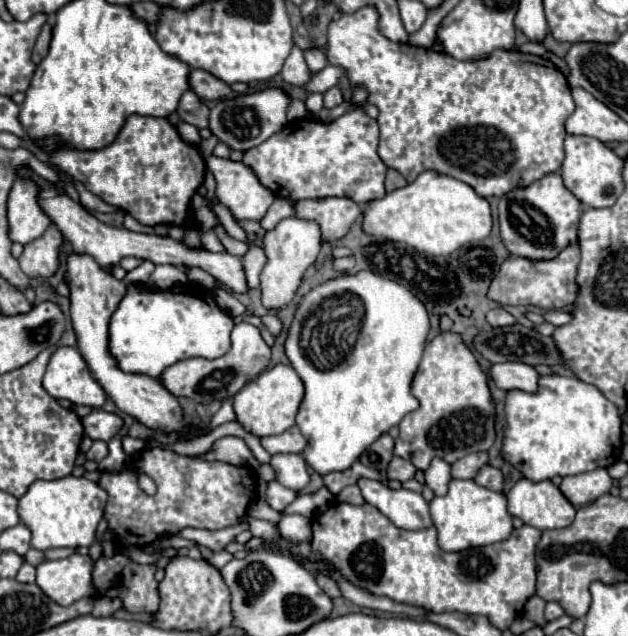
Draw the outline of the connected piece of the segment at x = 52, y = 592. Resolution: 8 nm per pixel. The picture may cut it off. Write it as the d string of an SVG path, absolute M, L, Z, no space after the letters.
M69 555L57 561L45 561L37 565L37 585L55 603L67 607L83 597L95 597L93 565L89 555Z

